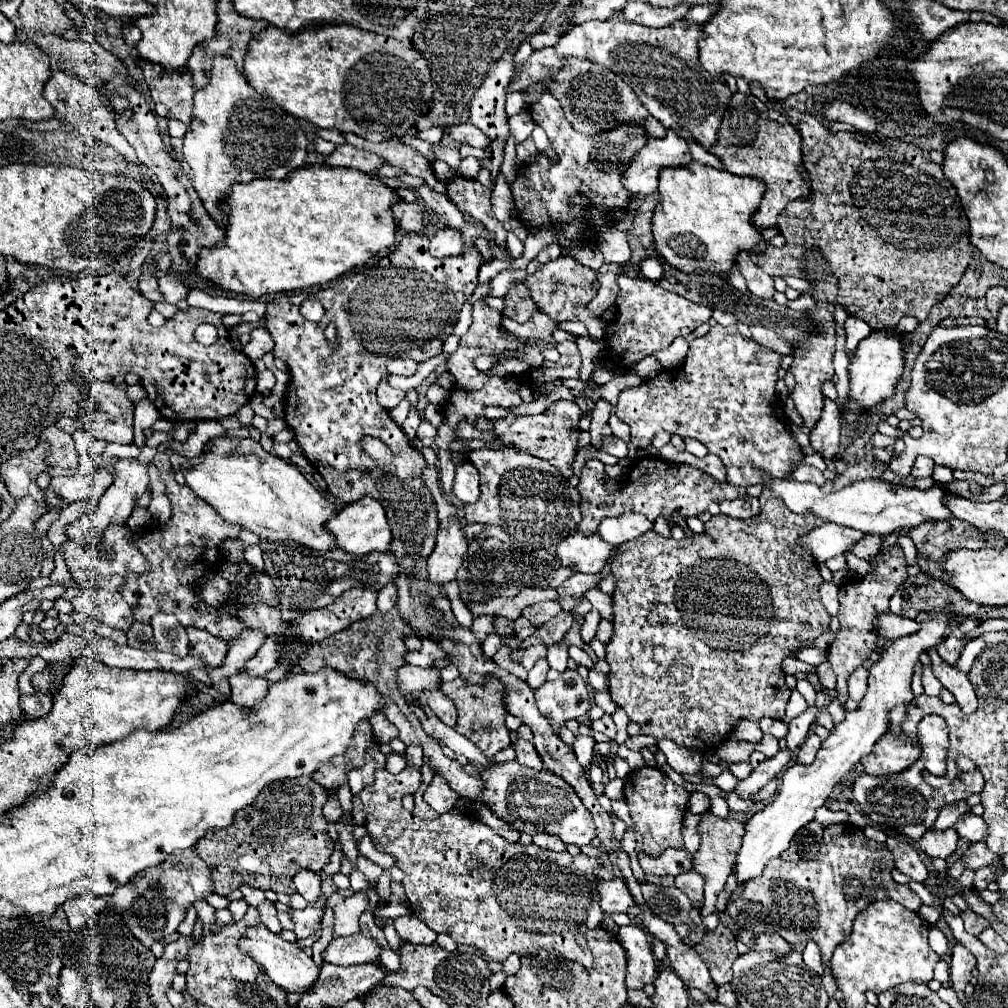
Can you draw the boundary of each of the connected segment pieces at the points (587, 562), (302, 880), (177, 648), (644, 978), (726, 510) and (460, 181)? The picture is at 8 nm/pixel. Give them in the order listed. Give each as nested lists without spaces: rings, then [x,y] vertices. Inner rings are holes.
[[[575,532],[557,544],[555,556],[559,564],[571,566],[573,572],[581,574],[599,574],[611,554],[611,546],[605,544],[599,534],[585,536]]]
[[[303,870],[295,876],[293,884],[297,888],[297,892],[307,900],[307,902],[315,902],[317,896],[321,894],[321,882],[323,878],[319,876],[319,872],[311,872],[311,870]]]
[[[155,614],[151,618],[153,634],[155,634],[155,648],[161,652],[173,652],[177,656],[189,654],[189,640],[185,628],[173,614]]]
[[[621,926],[617,932],[621,946],[627,950],[627,988],[643,988],[659,974],[647,934],[639,926]]]
[[[751,496],[737,498],[737,500],[725,500],[719,506],[721,506],[721,514],[727,514],[731,518],[751,518],[751,516],[759,516],[761,512],[759,500]]]
[[[453,176],[445,182],[447,186],[447,194],[451,196],[451,200],[455,200],[455,204],[465,210],[473,220],[479,220],[485,224],[485,228],[489,232],[493,232],[495,236],[495,244],[505,246],[505,228],[495,220],[493,210],[491,210],[491,192],[481,186],[477,180],[471,178],[463,178],[463,176]]]

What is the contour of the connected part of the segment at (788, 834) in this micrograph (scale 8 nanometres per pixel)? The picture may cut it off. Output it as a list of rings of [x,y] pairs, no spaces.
[[[939,610],[939,612],[919,612],[915,622],[921,626],[919,632],[911,636],[897,638],[881,648],[879,660],[869,668],[867,678],[867,694],[859,702],[859,708],[855,712],[847,712],[845,720],[839,722],[829,738],[823,742],[821,750],[817,752],[815,762],[811,764],[793,764],[785,770],[781,788],[771,804],[767,804],[763,810],[751,816],[747,822],[747,832],[743,836],[741,850],[737,852],[735,862],[735,876],[737,882],[743,884],[755,876],[759,876],[765,868],[765,864],[771,858],[781,856],[783,850],[789,848],[791,838],[797,834],[799,828],[803,828],[807,822],[813,820],[813,814],[819,806],[823,806],[835,788],[835,784],[867,754],[871,754],[877,740],[887,734],[889,730],[889,714],[897,706],[909,706],[913,702],[913,690],[911,690],[911,676],[915,670],[915,664],[919,662],[919,656],[927,652],[929,648],[935,648],[941,644],[945,628],[955,618],[955,612],[951,610]]]

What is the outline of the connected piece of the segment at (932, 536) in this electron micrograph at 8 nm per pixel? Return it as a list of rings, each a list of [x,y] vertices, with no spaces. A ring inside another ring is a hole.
[[[945,520],[945,522],[935,522],[935,524],[921,524],[913,530],[909,530],[909,538],[915,542],[917,550],[919,550],[919,566],[923,568],[923,572],[927,572],[929,576],[935,578],[943,578],[943,558],[947,552],[951,550],[959,550],[959,548],[1003,548],[1007,546],[1007,542],[999,536],[991,536],[991,534],[983,534],[979,532],[973,524],[963,524],[963,520]],[[929,558],[929,560],[923,560]]]

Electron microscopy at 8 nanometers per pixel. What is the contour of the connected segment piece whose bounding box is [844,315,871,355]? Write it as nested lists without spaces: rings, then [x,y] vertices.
[[[849,315],[845,321],[845,331],[848,339],[846,353],[848,355],[853,354],[856,350],[859,342],[870,335],[871,327],[861,319]]]

